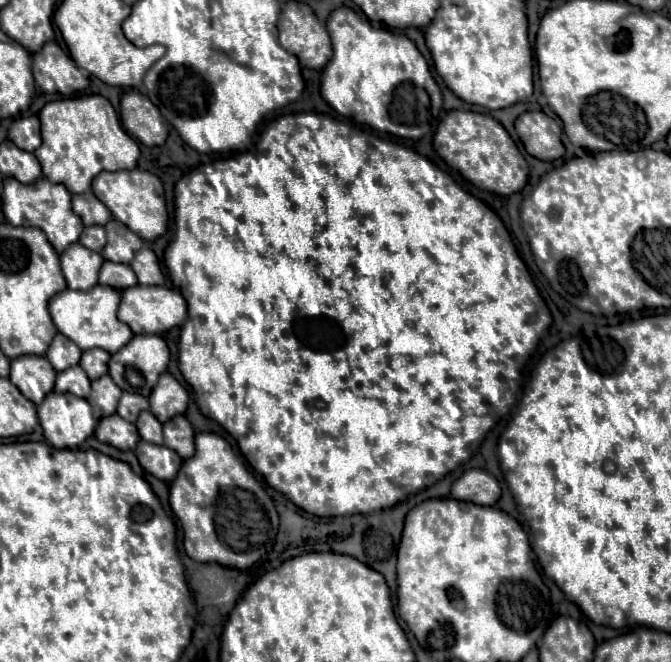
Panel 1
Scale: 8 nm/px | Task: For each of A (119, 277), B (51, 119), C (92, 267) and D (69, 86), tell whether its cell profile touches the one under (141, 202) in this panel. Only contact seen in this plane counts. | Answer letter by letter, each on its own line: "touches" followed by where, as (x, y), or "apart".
A: apart
B: touches (110, 171)
C: apart
D: apart

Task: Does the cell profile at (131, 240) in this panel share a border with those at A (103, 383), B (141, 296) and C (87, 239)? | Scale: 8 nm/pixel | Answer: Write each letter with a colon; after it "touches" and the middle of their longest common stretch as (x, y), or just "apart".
A: apart
B: apart
C: touches (106, 238)

